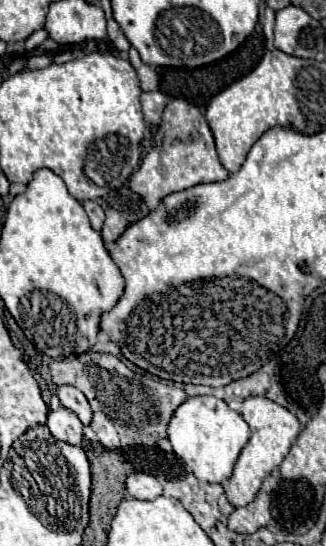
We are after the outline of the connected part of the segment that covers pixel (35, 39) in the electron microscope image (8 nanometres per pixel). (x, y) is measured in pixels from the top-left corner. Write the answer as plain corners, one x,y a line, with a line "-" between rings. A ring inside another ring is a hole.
40,29
40,31
32,33
32,35
26,39
26,43
24,43
24,49
26,49
26,53
32,53
32,51
36,51
44,39
46,39
46,31
44,31
44,29

